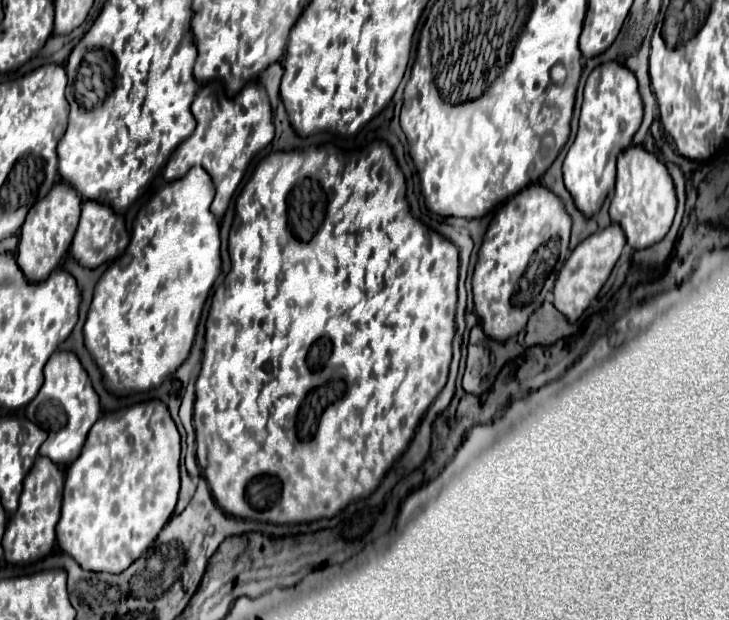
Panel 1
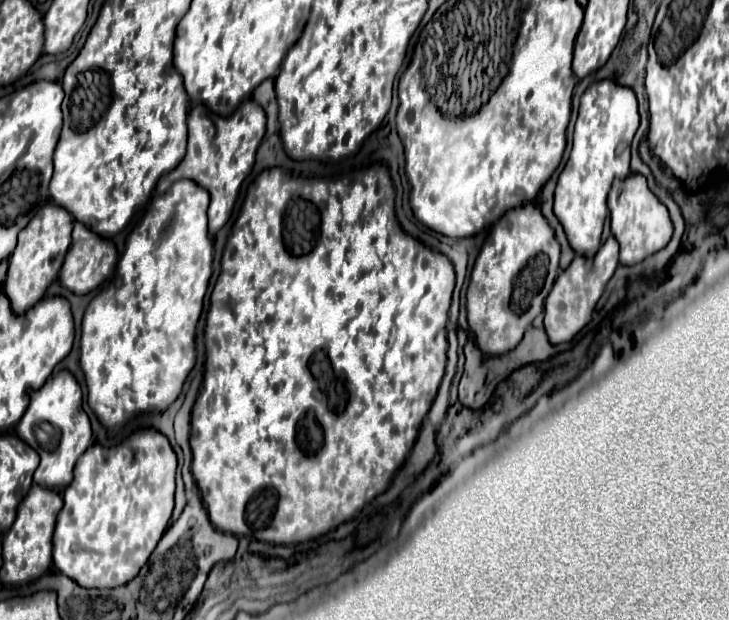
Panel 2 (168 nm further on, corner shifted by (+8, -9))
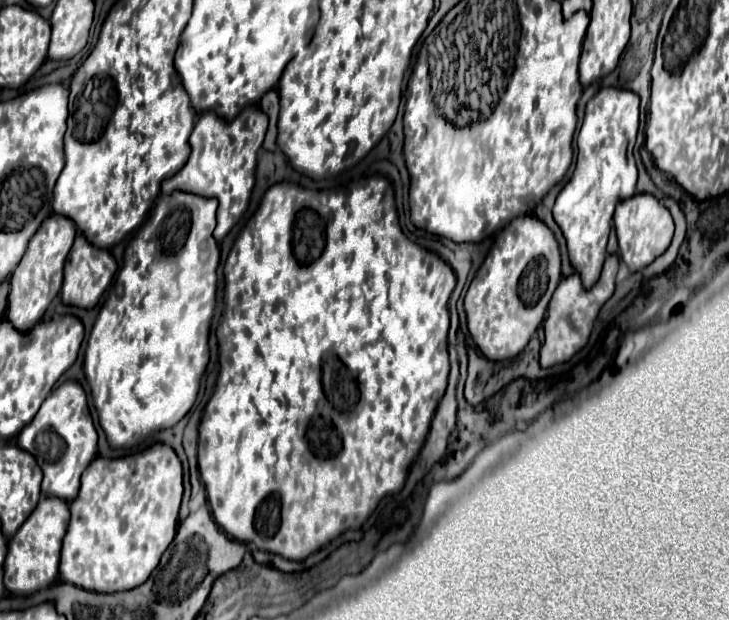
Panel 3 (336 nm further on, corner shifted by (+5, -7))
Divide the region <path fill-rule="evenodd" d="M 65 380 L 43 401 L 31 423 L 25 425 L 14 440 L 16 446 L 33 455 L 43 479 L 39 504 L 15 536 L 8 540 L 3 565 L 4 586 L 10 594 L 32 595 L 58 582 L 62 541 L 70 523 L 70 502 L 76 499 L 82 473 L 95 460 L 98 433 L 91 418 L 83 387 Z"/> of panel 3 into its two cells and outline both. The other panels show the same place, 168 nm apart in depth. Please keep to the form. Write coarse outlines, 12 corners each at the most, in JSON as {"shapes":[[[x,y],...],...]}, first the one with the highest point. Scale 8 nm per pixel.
{"shapes":[[[65,380],[14,440],[42,494],[76,499],[98,456],[86,391]],[[40,496],[8,540],[10,594],[58,582],[70,502]]]}

